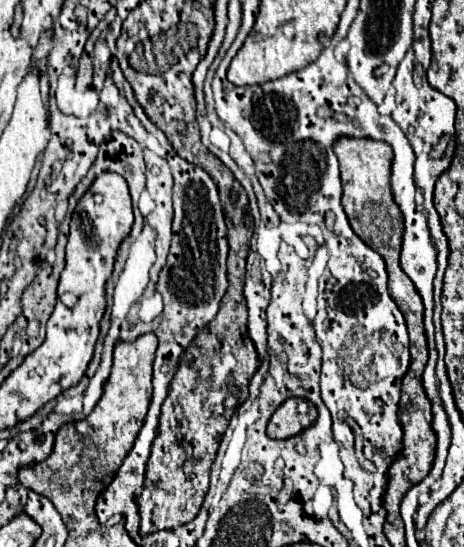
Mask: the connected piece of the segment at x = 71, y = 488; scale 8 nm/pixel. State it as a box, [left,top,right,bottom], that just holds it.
[40,333,158,517]

